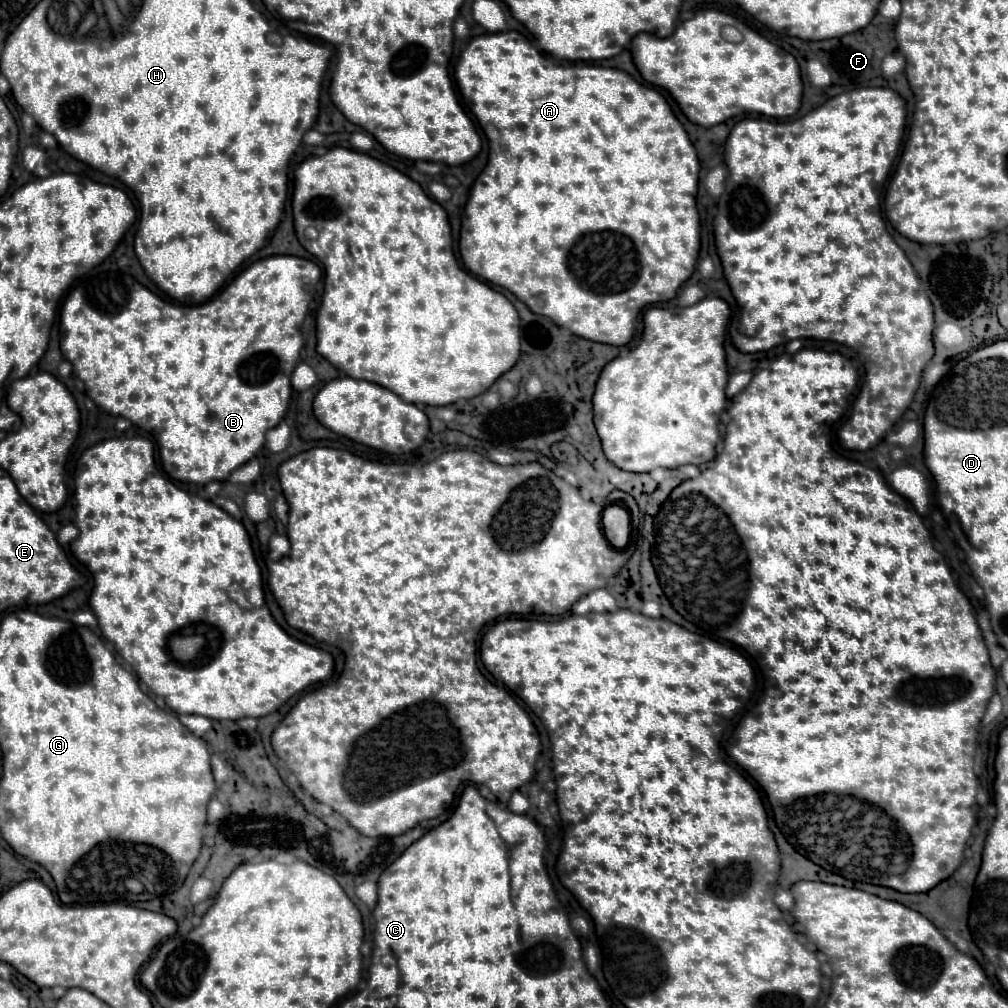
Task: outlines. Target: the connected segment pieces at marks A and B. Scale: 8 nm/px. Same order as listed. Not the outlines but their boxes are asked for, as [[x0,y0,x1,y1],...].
[[455,31,699,345],[59,255,321,485]]

